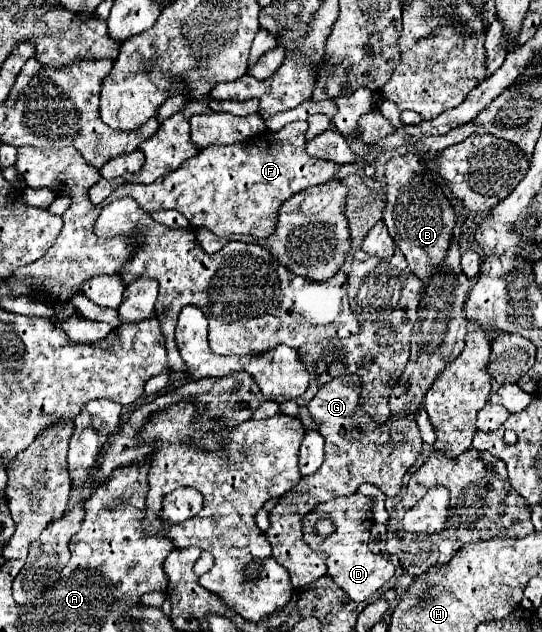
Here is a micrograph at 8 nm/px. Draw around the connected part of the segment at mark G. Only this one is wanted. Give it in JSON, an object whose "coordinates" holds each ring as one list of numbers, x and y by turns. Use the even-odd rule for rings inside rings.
{"coordinates":[[352,374,334,378,312,398,308,410,312,418,320,422,318,432,326,440,324,464,312,476,304,476,270,510,270,528,264,532,264,536,272,546,272,556,290,572,292,586,308,586,326,574,326,554,310,550,310,546,306,546,302,540,302,518,320,502,354,494,364,482,378,486,388,498,400,494,402,478,420,454,422,440,416,418,388,418,388,422,382,426,358,410,358,392,360,382,358,376],[350,428,362,430,362,438,358,438,358,442,350,442,346,438]]}

